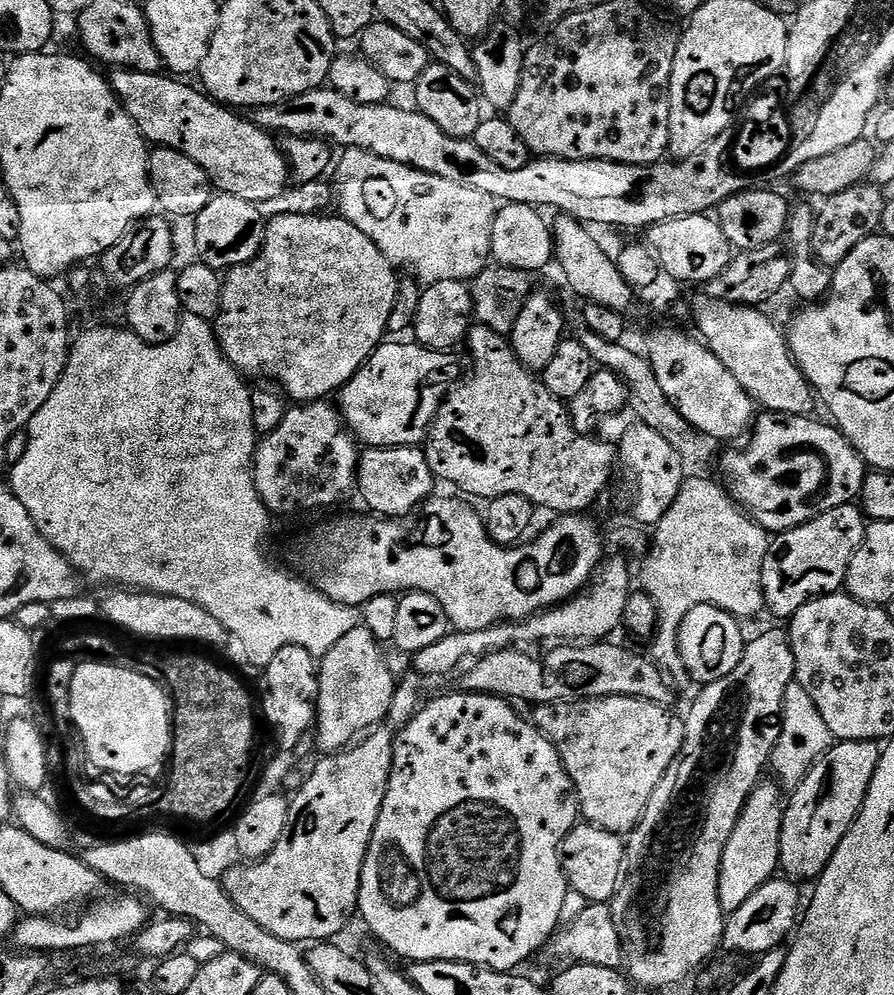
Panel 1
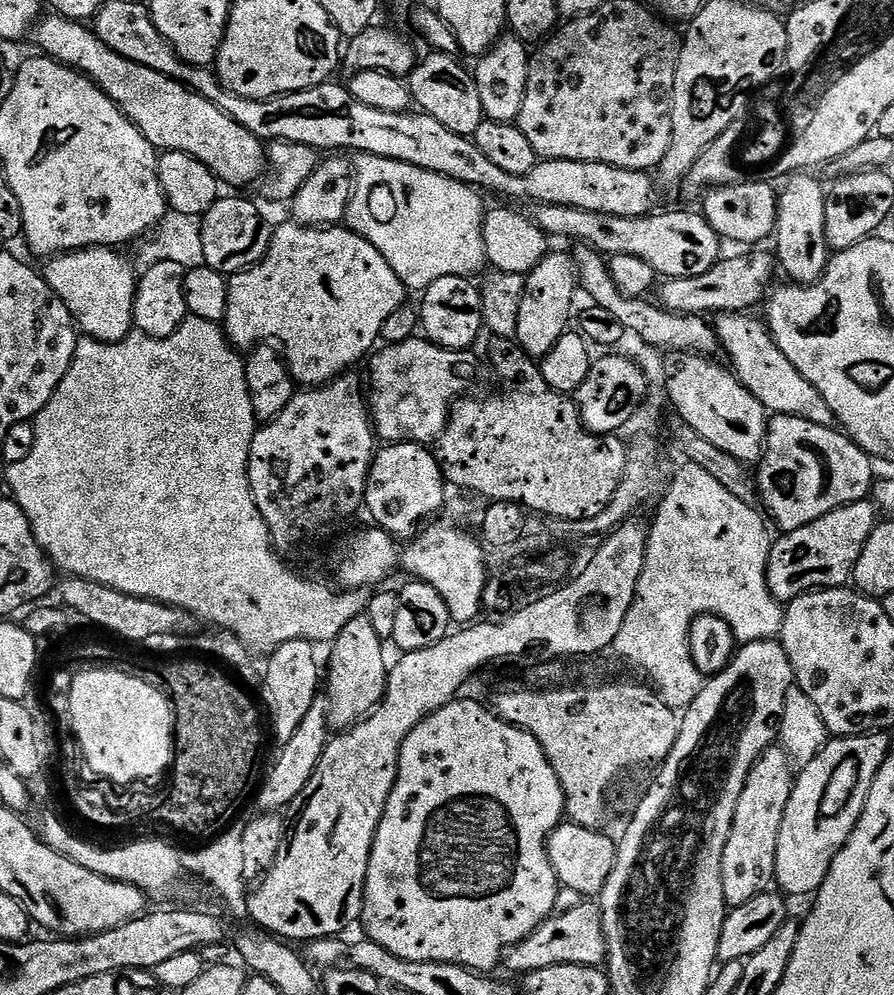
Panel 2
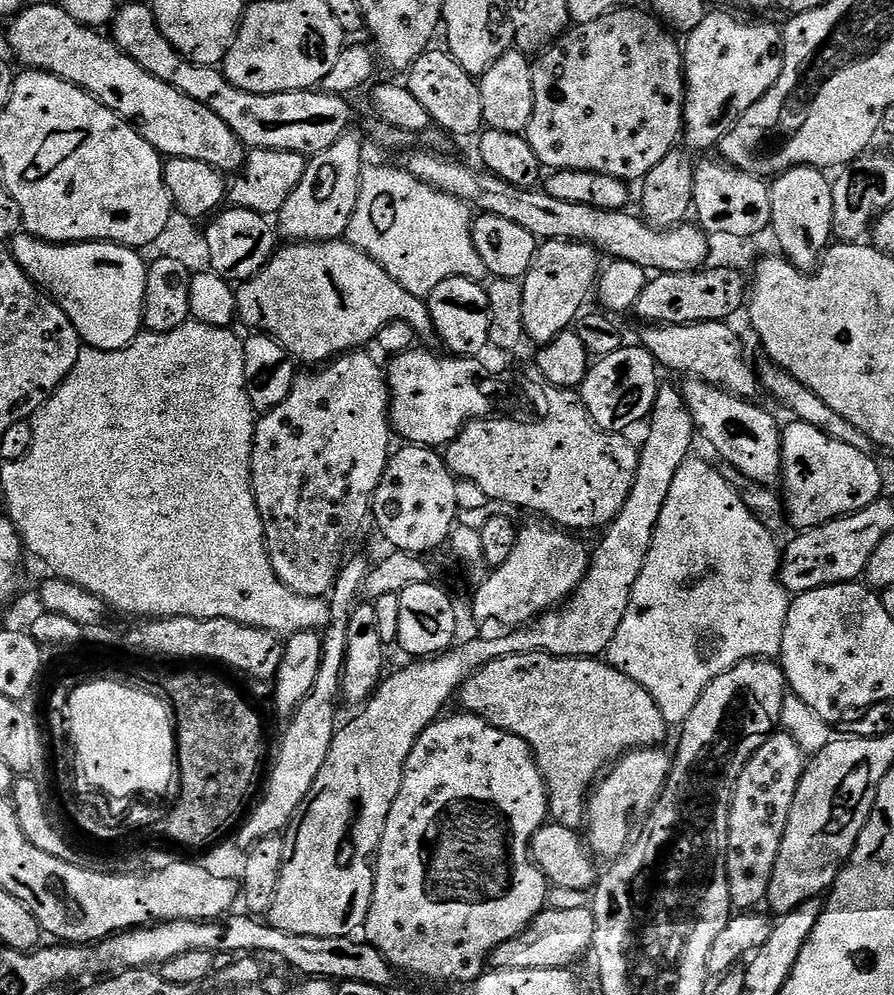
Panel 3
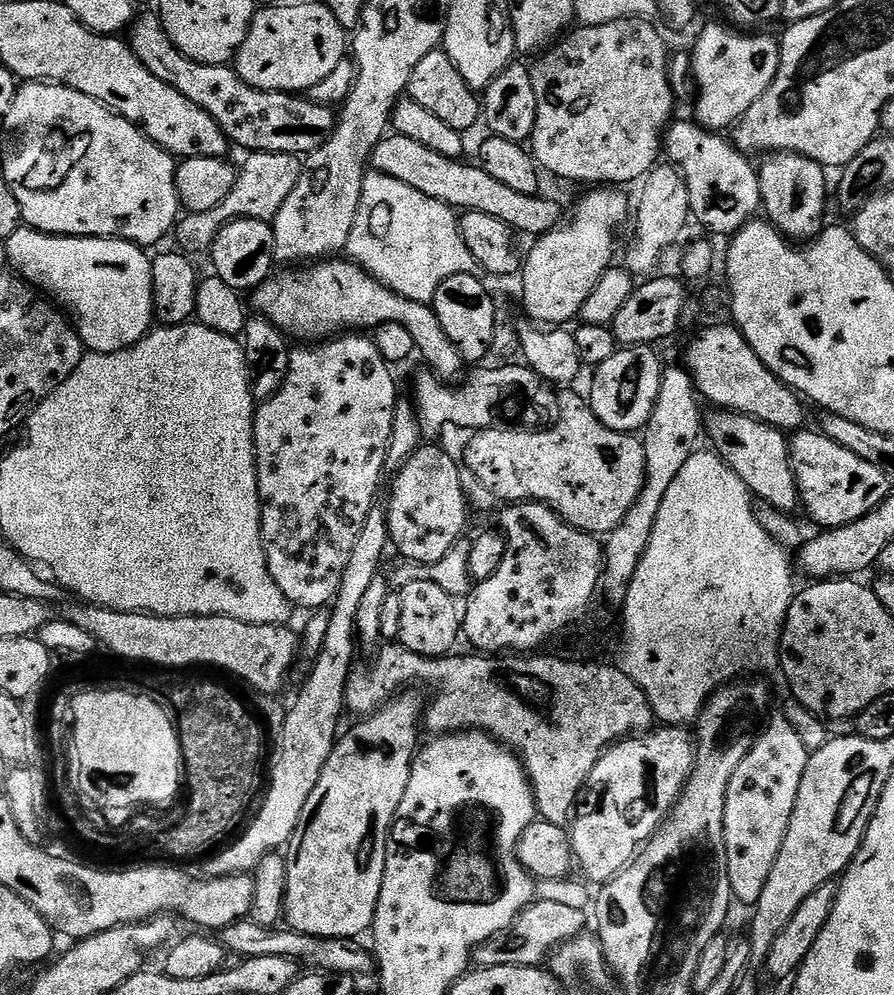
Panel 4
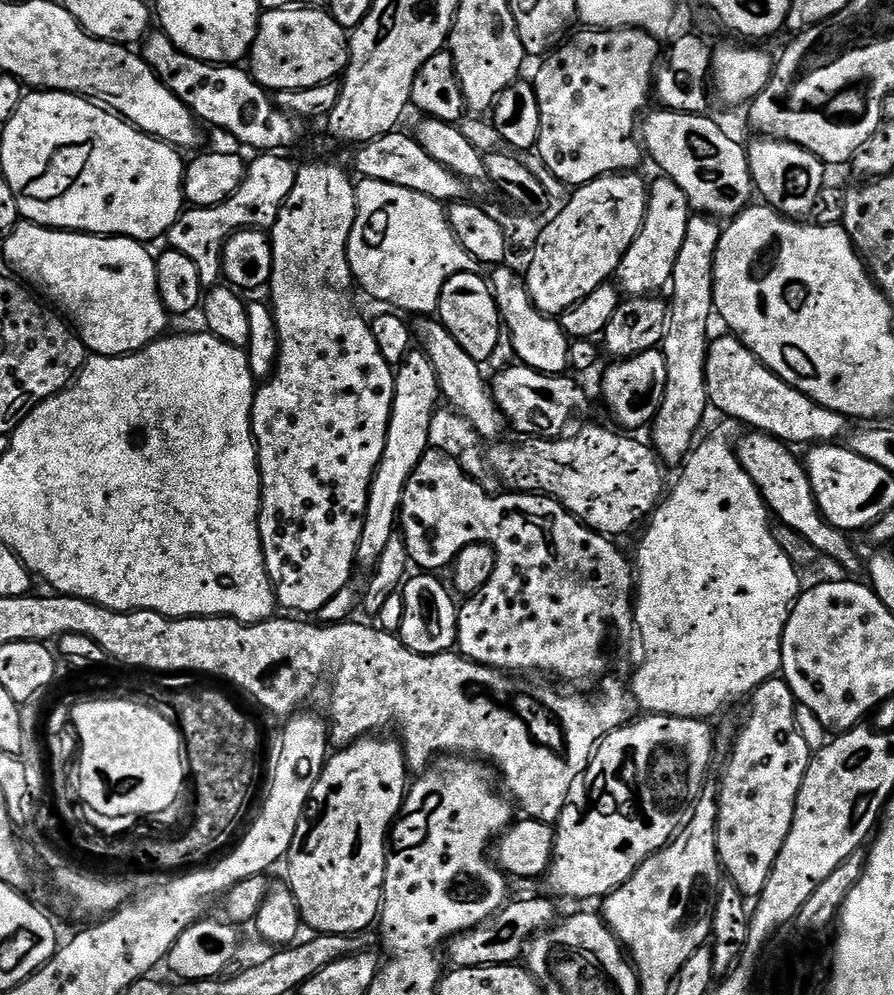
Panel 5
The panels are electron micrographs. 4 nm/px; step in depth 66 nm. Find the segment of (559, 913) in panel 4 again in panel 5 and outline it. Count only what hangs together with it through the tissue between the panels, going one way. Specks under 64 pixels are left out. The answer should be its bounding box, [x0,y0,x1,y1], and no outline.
[446,896,557,968]

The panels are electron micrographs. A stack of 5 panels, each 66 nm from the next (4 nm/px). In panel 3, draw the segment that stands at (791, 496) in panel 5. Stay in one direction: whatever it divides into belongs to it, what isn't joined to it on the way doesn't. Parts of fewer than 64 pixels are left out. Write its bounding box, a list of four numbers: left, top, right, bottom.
[682,378,780,486]

